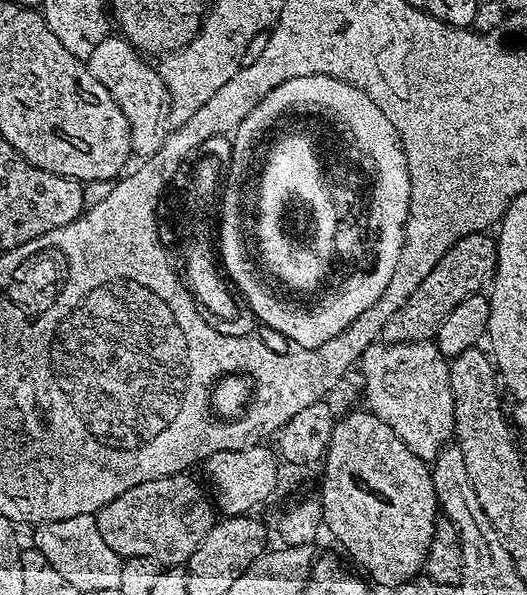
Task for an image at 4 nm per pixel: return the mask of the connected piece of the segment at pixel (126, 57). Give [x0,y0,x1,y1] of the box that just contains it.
[86,35,168,158]

